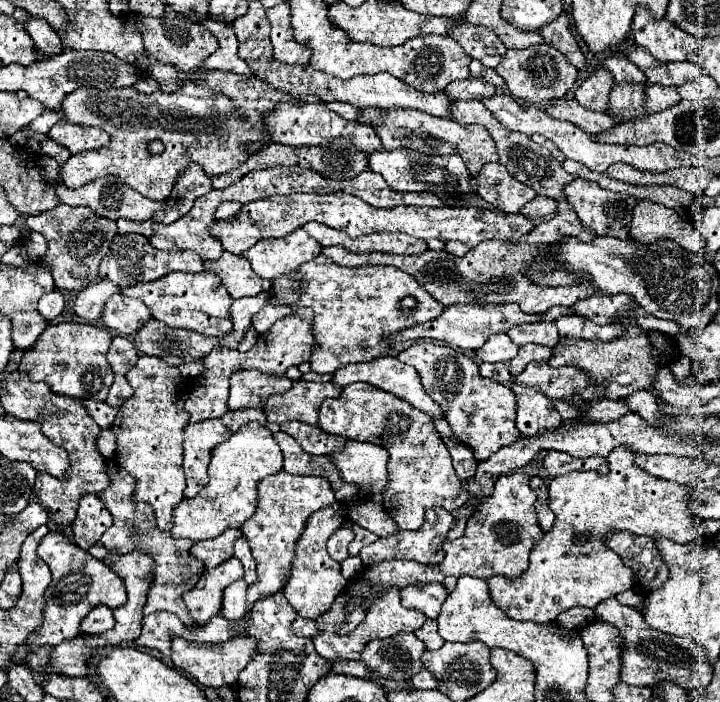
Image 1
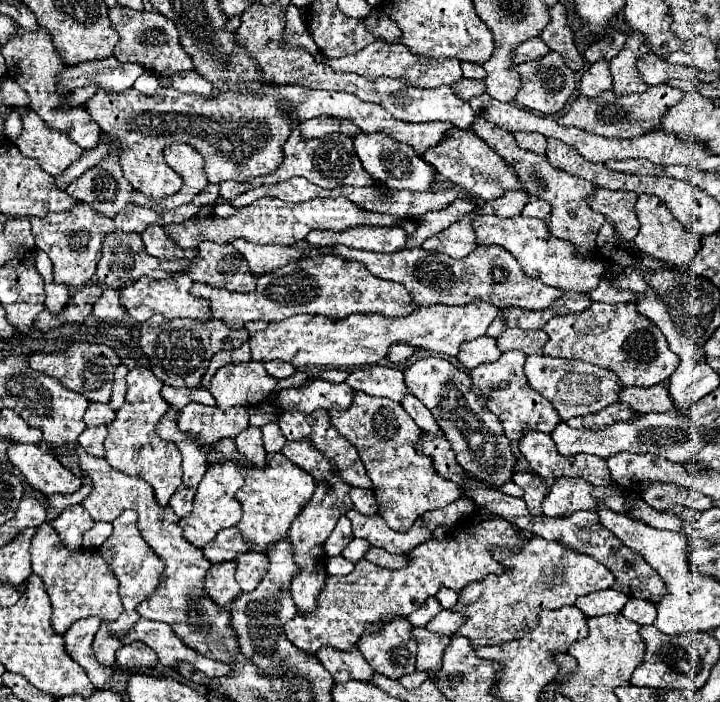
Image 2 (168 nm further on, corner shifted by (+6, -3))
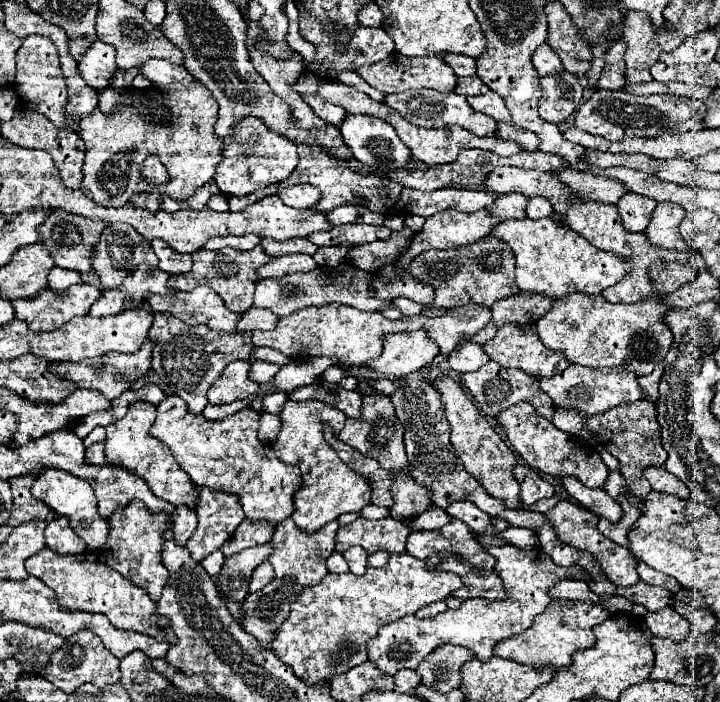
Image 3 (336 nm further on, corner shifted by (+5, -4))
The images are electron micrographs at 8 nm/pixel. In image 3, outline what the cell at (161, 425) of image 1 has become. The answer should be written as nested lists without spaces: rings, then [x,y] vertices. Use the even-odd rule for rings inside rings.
[[[147,401],[131,403],[127,415],[107,427],[105,459],[107,459],[107,463],[125,467],[127,471],[131,471],[137,477],[141,477],[143,481],[147,481],[149,489],[157,497],[169,501],[171,505],[189,505],[189,507],[193,505],[195,507],[197,505],[197,487],[187,477],[187,473],[183,473],[183,469],[179,469],[179,463],[171,457],[171,451],[167,449],[167,445],[163,445],[159,439],[151,437],[151,433],[149,433],[151,425],[155,423],[155,413],[157,413],[157,407],[153,403],[147,403]]]

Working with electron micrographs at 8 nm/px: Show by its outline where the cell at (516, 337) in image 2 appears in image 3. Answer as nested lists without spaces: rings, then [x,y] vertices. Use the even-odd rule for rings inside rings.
[[[509,323],[509,325],[503,325],[497,335],[487,341],[483,345],[485,353],[489,355],[491,361],[497,361],[501,363],[503,367],[509,367],[509,369],[523,369],[531,375],[543,375],[543,377],[553,377],[557,373],[561,373],[569,361],[563,357],[563,353],[559,351],[551,351],[551,349],[545,349],[545,345],[539,341],[537,333],[535,333],[535,325],[517,325],[517,323]]]

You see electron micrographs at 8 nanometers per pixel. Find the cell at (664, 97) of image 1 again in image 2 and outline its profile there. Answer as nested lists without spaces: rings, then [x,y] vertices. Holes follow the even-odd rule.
[[[664,84],[650,86],[646,92],[630,94],[630,96],[620,96],[620,94],[614,94],[612,90],[606,90],[596,98],[578,96],[576,102],[570,106],[570,112],[566,112],[558,122],[564,126],[582,128],[592,134],[602,134],[606,138],[636,138],[636,136],[656,130],[660,126],[662,116],[672,106],[676,106],[684,96],[686,96],[686,92],[664,86]]]

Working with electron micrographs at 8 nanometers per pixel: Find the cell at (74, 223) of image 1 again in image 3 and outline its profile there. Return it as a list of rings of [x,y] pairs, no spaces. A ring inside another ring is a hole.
[[[55,209],[49,213],[47,221],[43,221],[43,225],[39,227],[39,233],[41,233],[41,243],[49,249],[57,267],[73,269],[79,273],[89,273],[91,271],[91,253],[95,249],[95,241],[99,241],[99,233],[105,227],[107,227],[107,223],[103,223],[103,221],[85,219],[85,217],[67,213],[63,209]]]

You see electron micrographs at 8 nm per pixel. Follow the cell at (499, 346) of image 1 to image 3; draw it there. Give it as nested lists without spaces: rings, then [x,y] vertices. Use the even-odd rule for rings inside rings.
[[[467,341],[459,349],[455,349],[447,357],[447,361],[449,361],[451,369],[455,369],[459,373],[467,373],[467,371],[477,371],[481,365],[485,365],[489,361],[489,357],[483,353],[483,345]]]

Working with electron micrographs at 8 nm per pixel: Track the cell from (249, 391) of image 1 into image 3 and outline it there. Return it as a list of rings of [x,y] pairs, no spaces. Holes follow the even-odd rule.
[[[231,361],[211,385],[207,393],[209,403],[223,405],[223,403],[233,403],[237,399],[259,395],[261,385],[247,379],[249,369],[251,369],[251,361]]]

